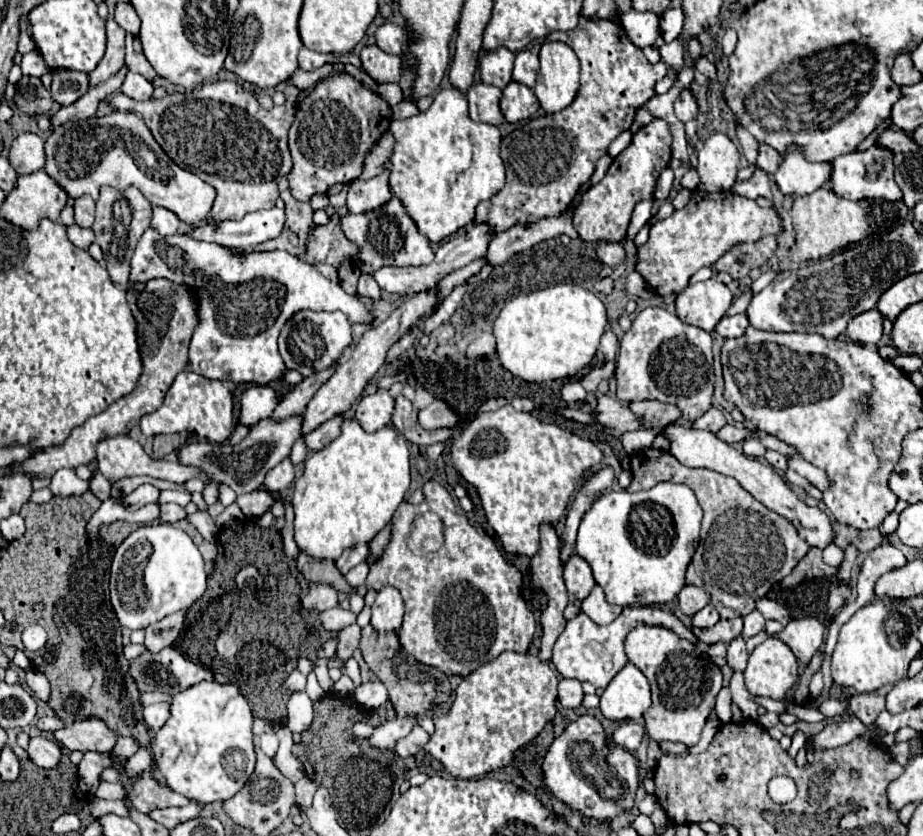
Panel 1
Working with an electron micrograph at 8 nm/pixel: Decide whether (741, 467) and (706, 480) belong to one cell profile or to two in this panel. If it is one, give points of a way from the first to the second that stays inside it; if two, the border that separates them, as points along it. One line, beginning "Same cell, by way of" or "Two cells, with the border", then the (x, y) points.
Two cells, with the border (670, 450), (671, 454), (682, 465), (686, 465), (686, 467), (711, 469), (722, 475), (733, 477), (754, 499), (763, 503), (768, 509), (775, 511)

